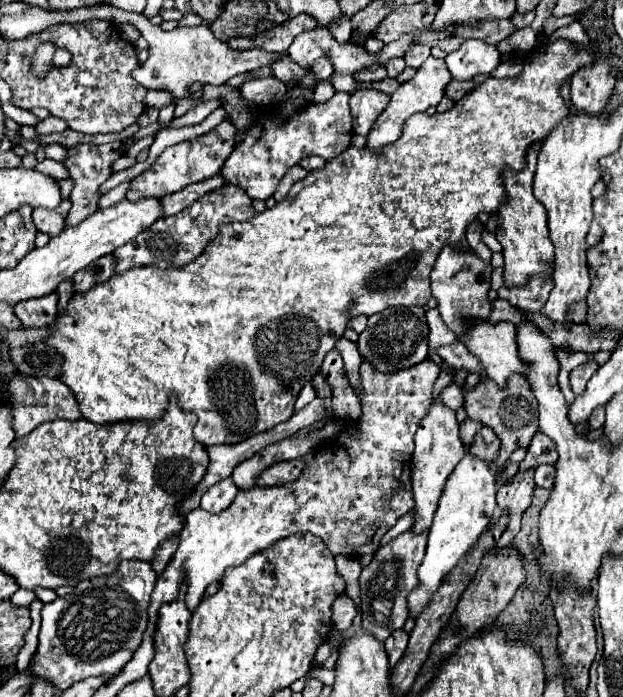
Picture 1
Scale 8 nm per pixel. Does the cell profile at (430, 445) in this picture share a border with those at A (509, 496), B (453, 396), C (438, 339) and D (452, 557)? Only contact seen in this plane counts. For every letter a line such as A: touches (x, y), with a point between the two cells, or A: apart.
A: apart
B: touches (445, 404)
C: apart
D: touches (443, 488)

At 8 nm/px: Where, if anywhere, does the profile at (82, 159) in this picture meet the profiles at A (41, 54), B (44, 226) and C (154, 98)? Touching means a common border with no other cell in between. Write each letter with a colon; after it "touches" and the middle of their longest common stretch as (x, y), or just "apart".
A: apart
B: touches (67, 212)
C: apart

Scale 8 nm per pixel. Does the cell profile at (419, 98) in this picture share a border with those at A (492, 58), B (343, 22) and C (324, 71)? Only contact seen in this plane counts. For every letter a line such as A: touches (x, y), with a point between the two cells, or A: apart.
A: touches (448, 69)
B: apart
C: apart

